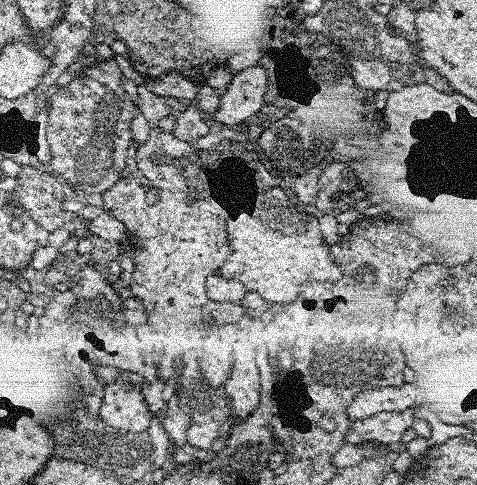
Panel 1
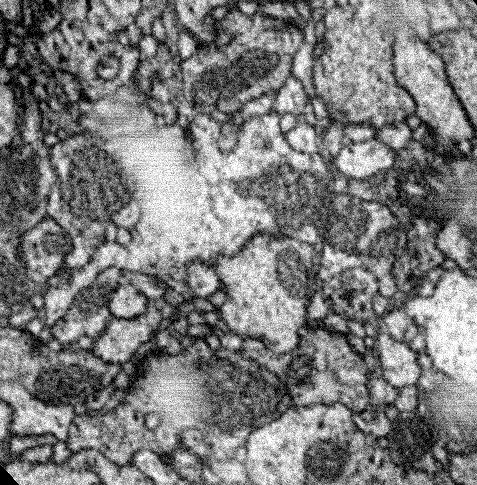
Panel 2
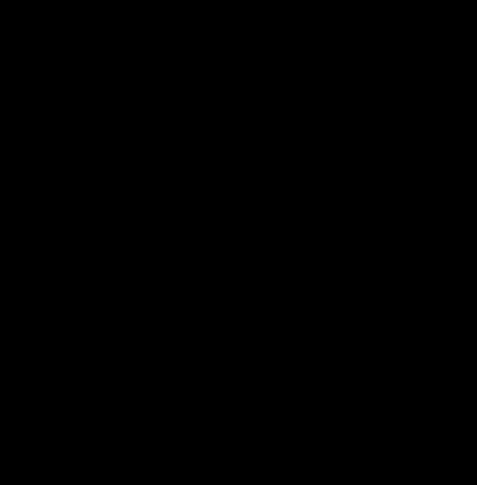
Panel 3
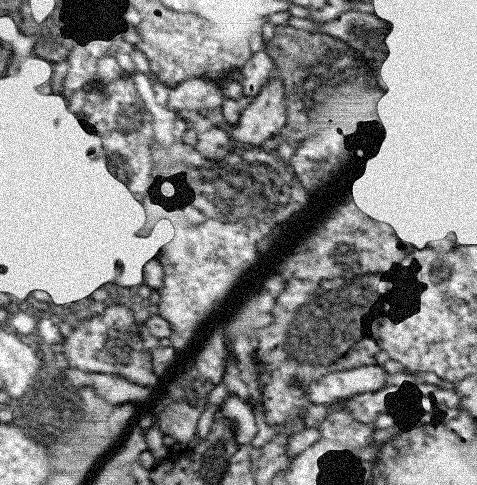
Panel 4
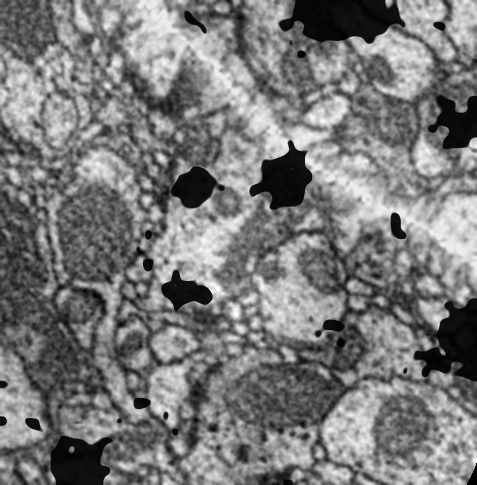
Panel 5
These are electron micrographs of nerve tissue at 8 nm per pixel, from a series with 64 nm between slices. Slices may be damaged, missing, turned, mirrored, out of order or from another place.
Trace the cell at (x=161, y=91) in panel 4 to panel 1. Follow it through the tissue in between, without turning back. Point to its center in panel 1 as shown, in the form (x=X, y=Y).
(x=153, y=105)

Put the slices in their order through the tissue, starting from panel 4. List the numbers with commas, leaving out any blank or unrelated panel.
4, 1, 2, 5

